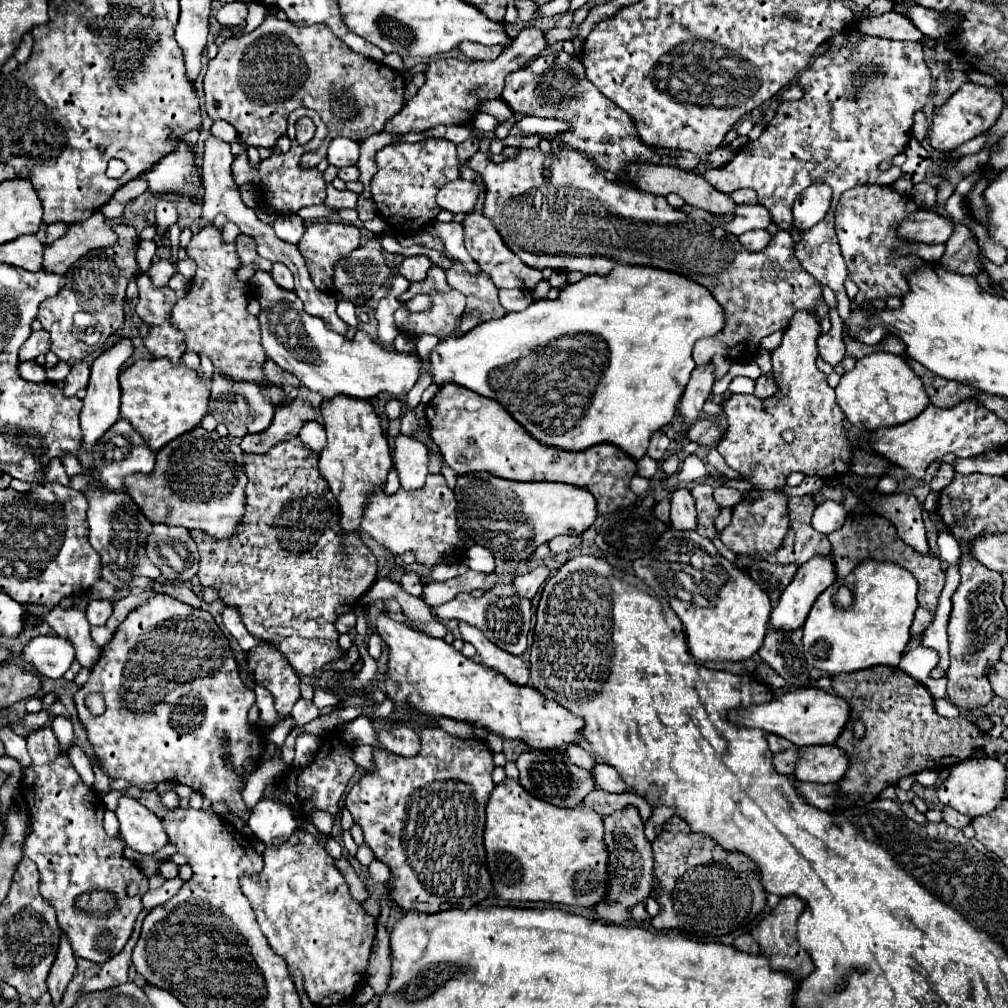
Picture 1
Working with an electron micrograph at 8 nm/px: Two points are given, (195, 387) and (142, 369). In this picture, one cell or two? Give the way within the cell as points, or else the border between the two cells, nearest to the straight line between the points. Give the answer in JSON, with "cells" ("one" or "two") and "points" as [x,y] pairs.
{"cells":"one","points":[[194,392],[173,389],[162,389]]}

